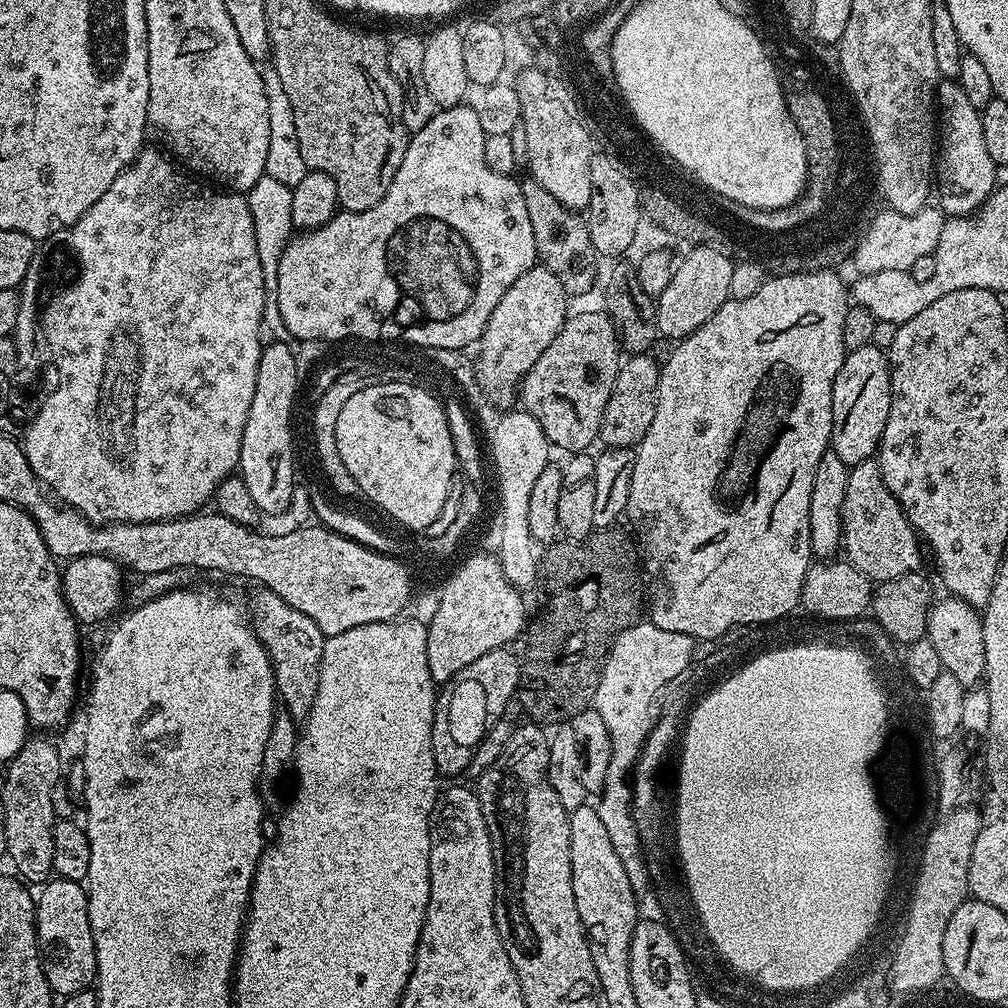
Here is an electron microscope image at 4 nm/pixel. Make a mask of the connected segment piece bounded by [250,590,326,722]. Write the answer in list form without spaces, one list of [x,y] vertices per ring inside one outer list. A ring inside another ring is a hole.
[[[260,590],[253,598],[250,623],[266,654],[272,659],[278,700],[283,711],[297,722],[307,720],[314,698],[318,698],[318,678],[326,639],[322,630],[318,630],[314,618],[302,614],[302,610],[294,610],[290,602],[282,602],[278,594],[267,590]]]

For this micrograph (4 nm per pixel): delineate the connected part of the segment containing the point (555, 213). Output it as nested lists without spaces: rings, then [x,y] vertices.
[[[531,178],[519,181],[522,198],[526,198],[526,214],[530,214],[530,226],[534,229],[534,242],[539,263],[562,282],[570,294],[584,292],[596,280],[598,257],[590,242],[590,234],[585,217],[579,211],[566,208],[536,180]]]

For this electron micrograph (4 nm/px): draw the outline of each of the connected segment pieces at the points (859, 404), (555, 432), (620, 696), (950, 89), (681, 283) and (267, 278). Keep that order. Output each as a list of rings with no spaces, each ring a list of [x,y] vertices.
[[[871,343],[848,352],[834,378],[830,451],[849,466],[873,459],[880,446],[882,430],[886,430],[891,401],[892,373],[888,370],[885,349]]]
[[[580,312],[577,316],[576,313],[569,315],[562,330],[558,330],[554,342],[542,350],[542,358],[538,358],[538,362],[534,362],[534,366],[530,366],[530,370],[522,377],[518,400],[524,403],[521,404],[523,411],[529,412],[537,420],[552,446],[565,448],[568,454],[587,452],[593,447],[592,442],[594,444],[599,439],[601,422],[621,363],[620,337],[607,313]]]
[[[651,622],[634,623],[616,635],[612,649],[604,660],[602,678],[596,691],[594,707],[598,714],[602,714],[602,722],[606,722],[606,730],[610,733],[610,770],[606,772],[604,789],[598,794],[600,804],[597,803],[595,809],[598,818],[602,818],[610,843],[614,845],[637,898],[643,897],[644,891],[649,891],[650,881],[632,817],[633,775],[644,744],[652,732],[654,705],[670,680],[689,670],[692,647],[694,641],[686,634],[662,630]]]
[[[952,78],[941,79],[936,85],[936,95],[942,118],[942,138],[938,142],[938,155],[934,160],[934,192],[937,197],[940,195],[938,207],[952,218],[971,216],[997,187],[998,166],[986,151],[980,112],[970,106],[959,82]]]
[[[689,247],[684,253],[673,267],[670,286],[662,290],[656,304],[657,333],[669,336],[672,342],[679,342],[701,328],[731,297],[733,257],[704,247]]]
[[[265,174],[251,187],[246,194],[250,206],[251,217],[254,220],[254,238],[257,243],[258,258],[262,265],[265,297],[263,304],[262,324],[263,331],[273,341],[291,343],[292,335],[286,330],[282,314],[277,304],[277,272],[278,263],[281,262],[282,251],[288,245],[294,234],[293,226],[293,192],[292,188]]]

